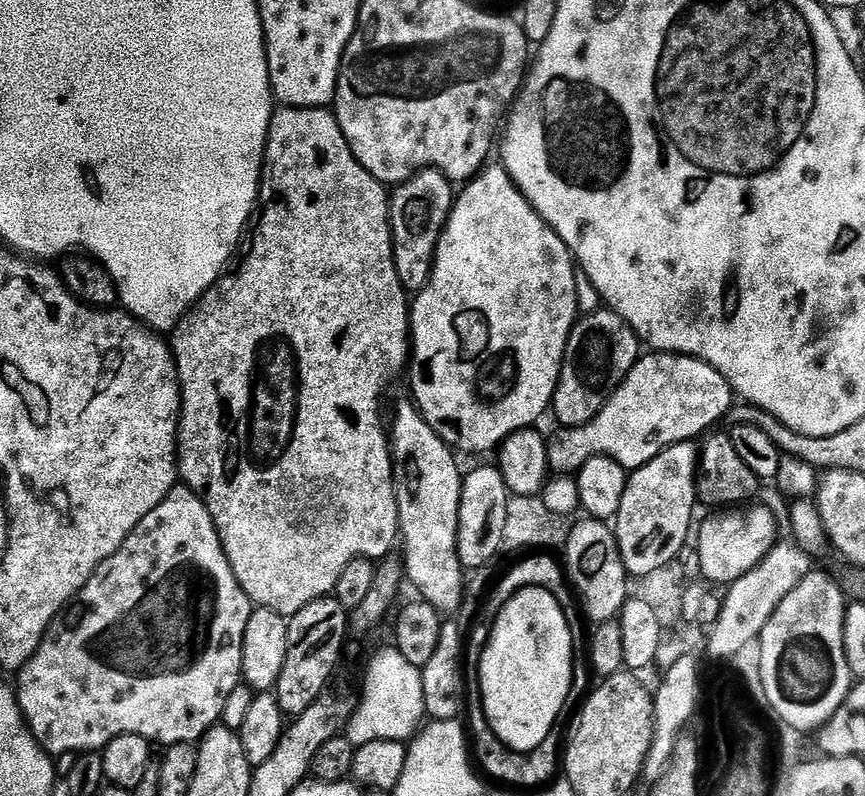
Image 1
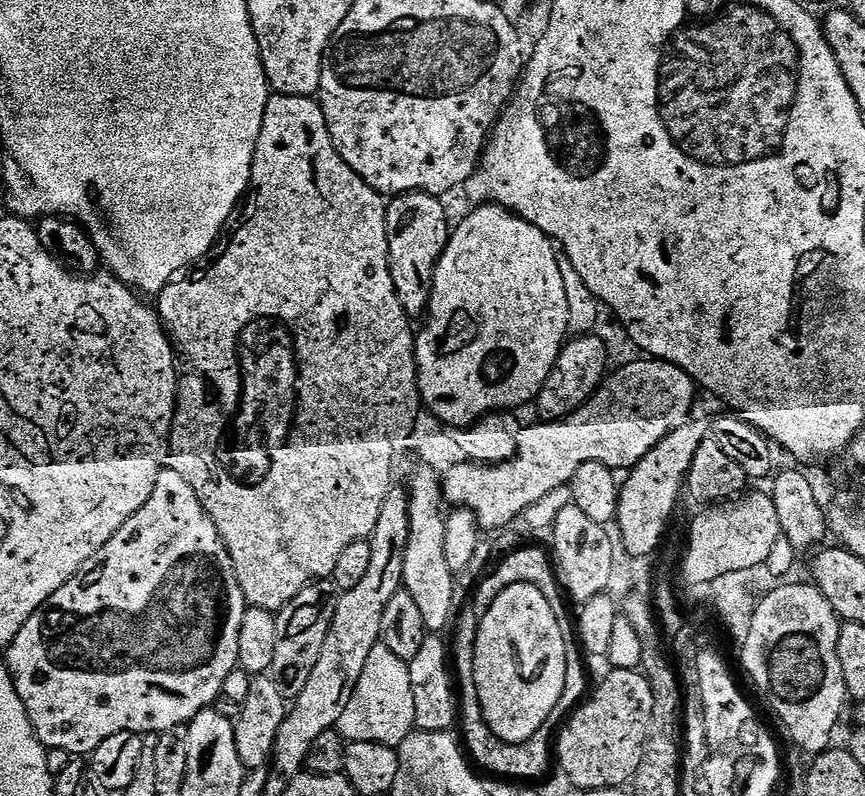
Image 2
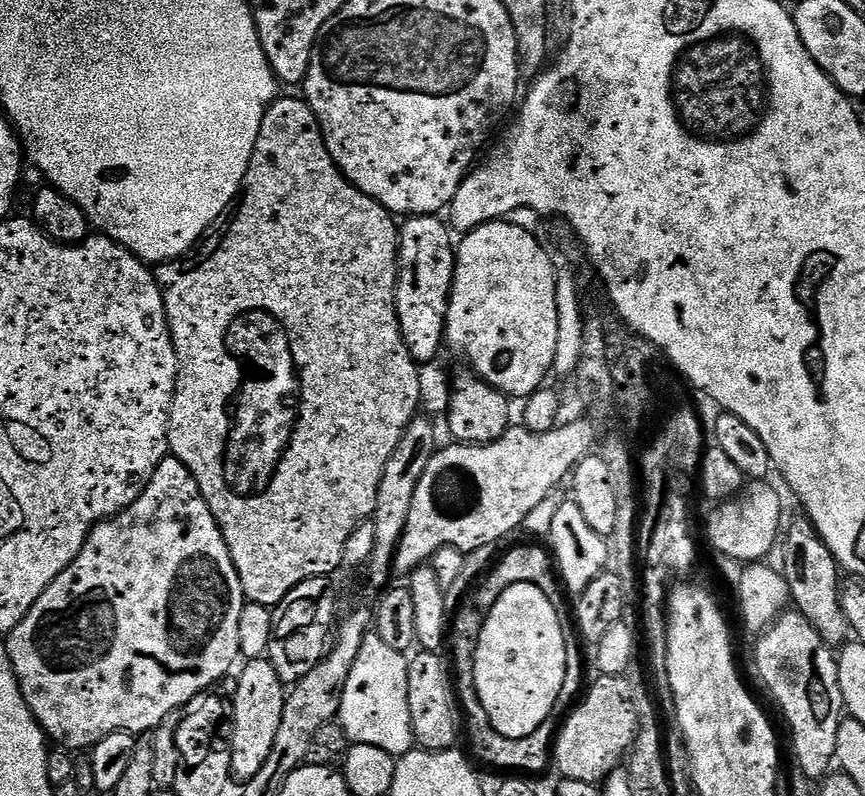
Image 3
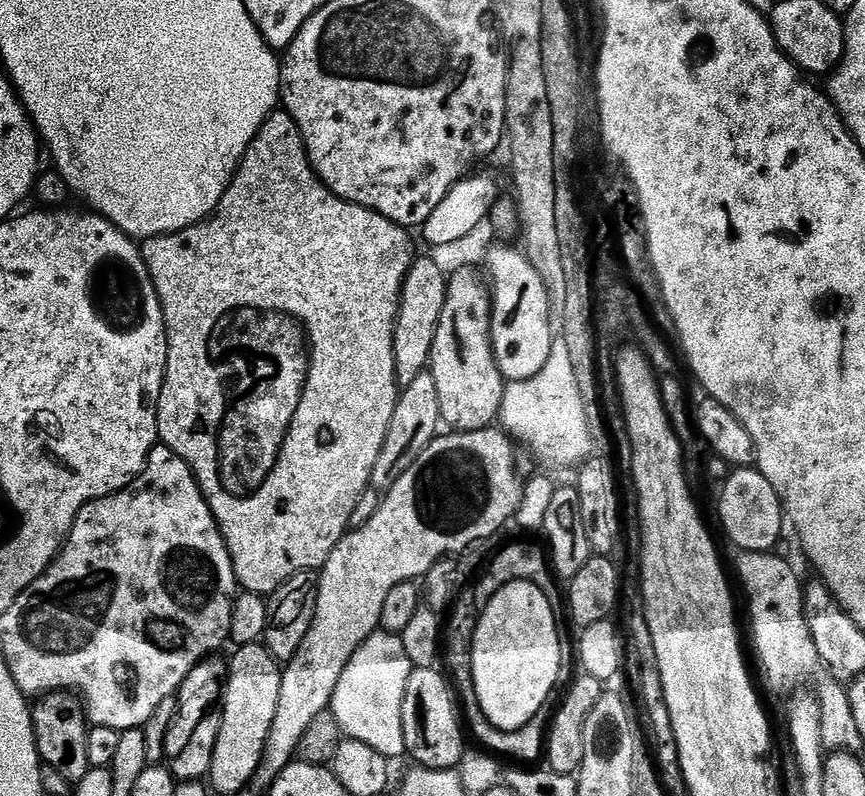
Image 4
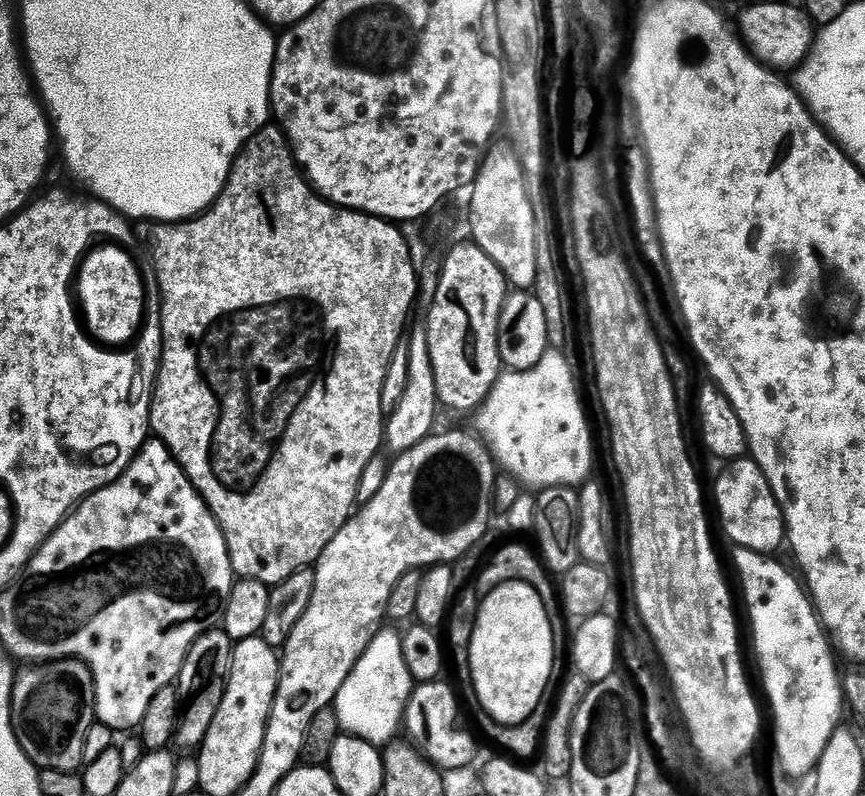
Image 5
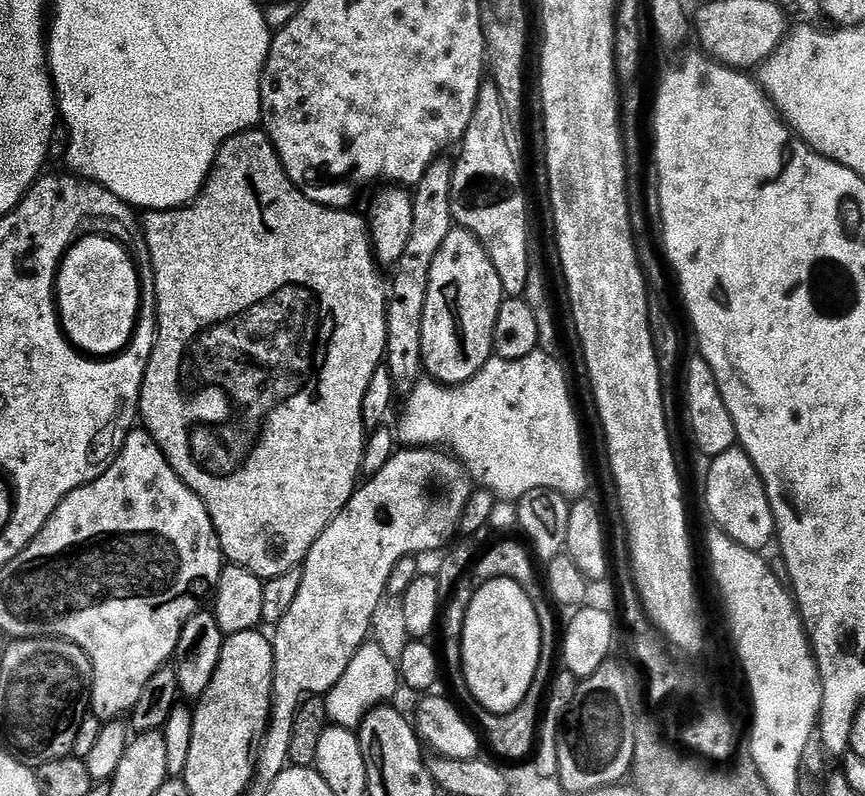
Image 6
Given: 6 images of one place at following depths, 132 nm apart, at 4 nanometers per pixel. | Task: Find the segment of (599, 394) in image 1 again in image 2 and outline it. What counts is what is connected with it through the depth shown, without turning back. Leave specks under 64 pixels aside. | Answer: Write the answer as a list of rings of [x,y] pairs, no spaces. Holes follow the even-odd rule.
[[[580,334],[575,338],[565,343],[556,365],[552,367],[552,373],[544,383],[544,388],[534,401],[535,407],[540,407],[540,412],[544,415],[541,417],[545,421],[566,420],[575,414],[587,400],[600,391],[609,375],[608,348],[600,334]]]

